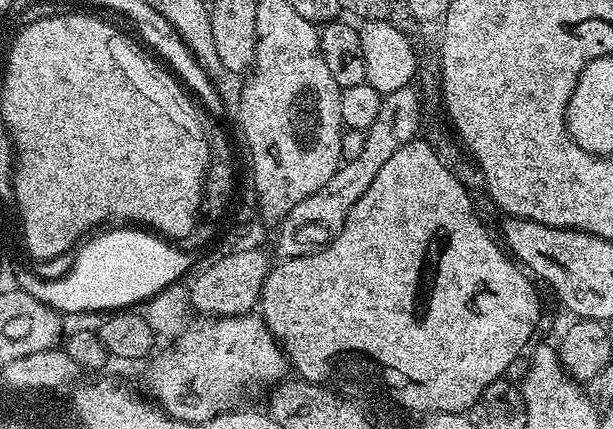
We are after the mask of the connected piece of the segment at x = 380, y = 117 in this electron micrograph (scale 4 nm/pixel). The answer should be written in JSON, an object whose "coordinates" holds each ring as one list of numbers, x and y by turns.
{"coordinates":[[411,86,384,95,381,111,377,113,373,126,367,128,365,147,361,149,361,155,352,160,343,160,333,178,329,178,329,182,325,182,321,190,309,194,305,202,297,202,297,206,293,206,293,210,287,215,287,222,283,232,278,233,277,241,278,248,283,249,287,258,318,252,341,231,345,226,345,218,349,218,349,210,353,210,361,194,369,190,369,185,373,178,377,178,381,166,385,166,385,162,393,158,393,154,401,146,420,135,419,100,421,101,420,93]]}

